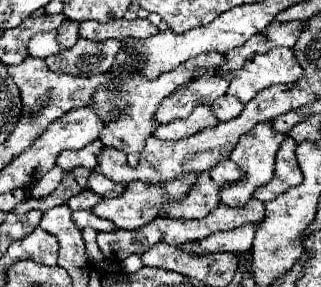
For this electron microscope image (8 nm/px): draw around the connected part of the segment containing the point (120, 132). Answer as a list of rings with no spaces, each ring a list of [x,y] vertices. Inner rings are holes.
[[[206,53],[206,55],[202,55],[202,57],[188,59],[184,65],[180,65],[180,67],[176,67],[174,71],[164,73],[164,75],[152,79],[152,81],[148,81],[148,79],[144,81],[142,77],[132,75],[132,77],[128,77],[128,81],[122,81],[120,89],[112,89],[112,91],[98,89],[98,91],[94,93],[94,99],[92,99],[90,105],[94,107],[94,111],[96,111],[100,117],[108,119],[108,117],[110,117],[110,109],[116,107],[116,105],[118,105],[120,109],[124,109],[124,115],[122,115],[120,119],[108,119],[108,121],[106,121],[106,129],[100,133],[100,141],[102,141],[106,147],[114,147],[114,149],[124,151],[124,153],[128,155],[128,165],[130,165],[130,167],[136,167],[136,165],[138,165],[138,159],[140,159],[140,153],[142,153],[142,149],[144,149],[146,139],[148,139],[148,137],[156,131],[156,127],[158,127],[158,121],[154,121],[154,115],[156,115],[156,109],[160,107],[160,101],[162,101],[164,97],[168,97],[170,93],[174,93],[180,85],[184,85],[184,83],[192,77],[192,71],[194,71],[196,67],[218,67],[218,65],[222,65],[222,63],[224,63],[224,55],[220,55],[220,53]]]

